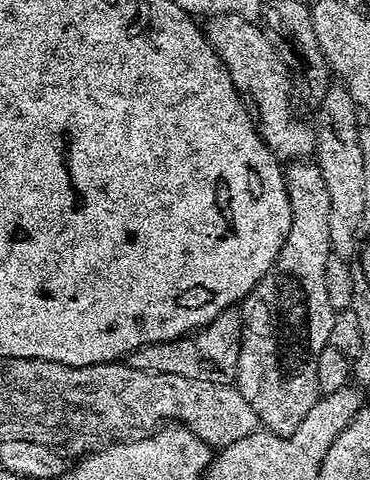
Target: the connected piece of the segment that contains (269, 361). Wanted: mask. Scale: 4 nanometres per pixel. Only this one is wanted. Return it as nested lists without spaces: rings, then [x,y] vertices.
[[[296,160],[285,166],[287,195],[291,209],[289,236],[277,256],[277,260],[261,276],[261,280],[241,303],[243,335],[241,356],[237,364],[235,382],[249,400],[253,412],[257,412],[260,423],[273,434],[291,434],[305,420],[309,408],[321,396],[317,384],[317,356],[331,340],[333,320],[337,311],[329,304],[329,292],[325,289],[325,264],[331,255],[329,240],[329,188],[325,188],[325,176],[318,164],[311,160]]]

